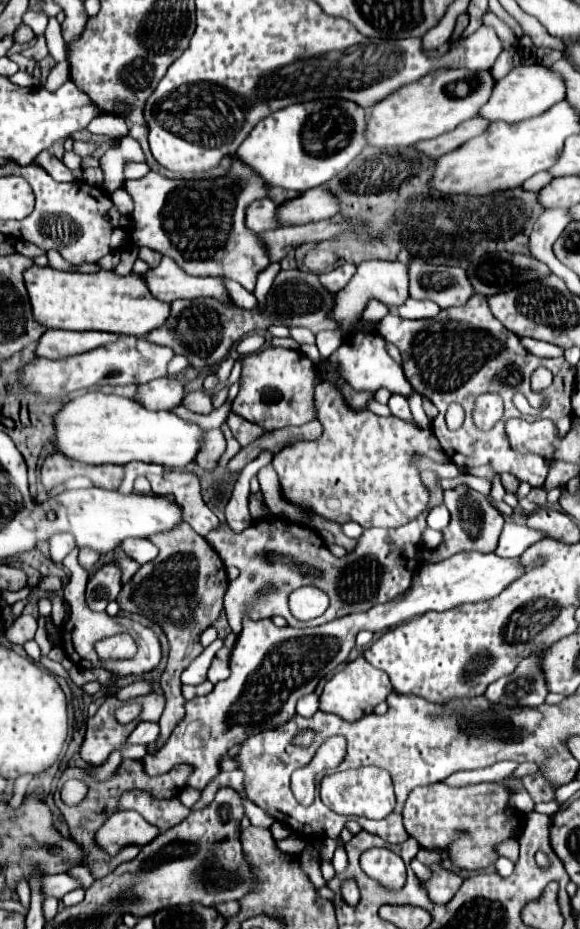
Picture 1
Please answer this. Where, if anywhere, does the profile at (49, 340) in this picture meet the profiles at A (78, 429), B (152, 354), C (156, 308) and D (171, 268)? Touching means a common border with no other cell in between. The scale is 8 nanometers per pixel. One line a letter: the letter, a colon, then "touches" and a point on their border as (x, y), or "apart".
A: apart
B: touches (78, 353)
C: touches (83, 330)
D: apart

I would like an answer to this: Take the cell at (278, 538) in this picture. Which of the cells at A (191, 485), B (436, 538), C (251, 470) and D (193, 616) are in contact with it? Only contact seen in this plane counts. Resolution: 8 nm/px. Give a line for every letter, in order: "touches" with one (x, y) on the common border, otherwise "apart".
A: touches (213, 531)
B: touches (420, 538)
C: touches (237, 532)
D: touches (212, 547)

